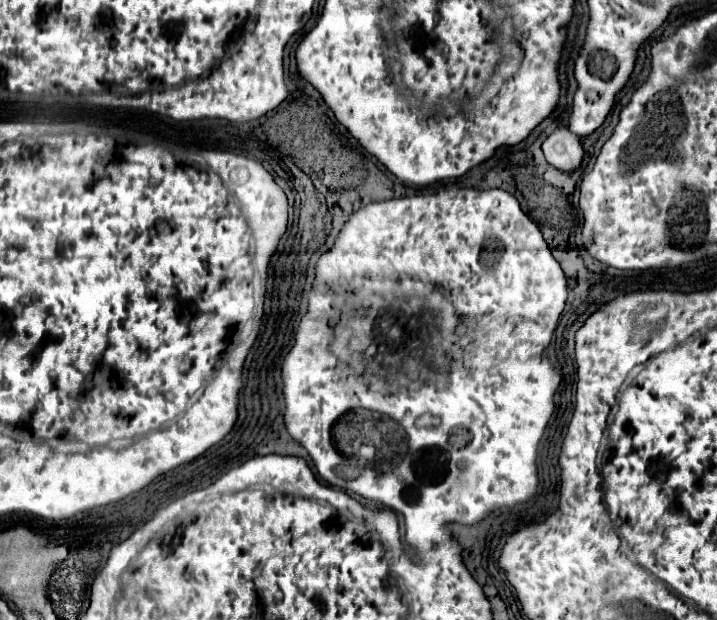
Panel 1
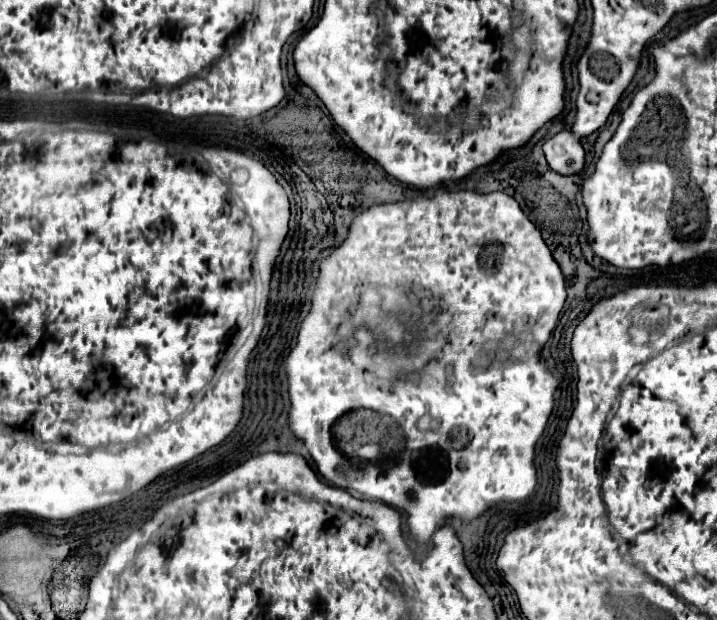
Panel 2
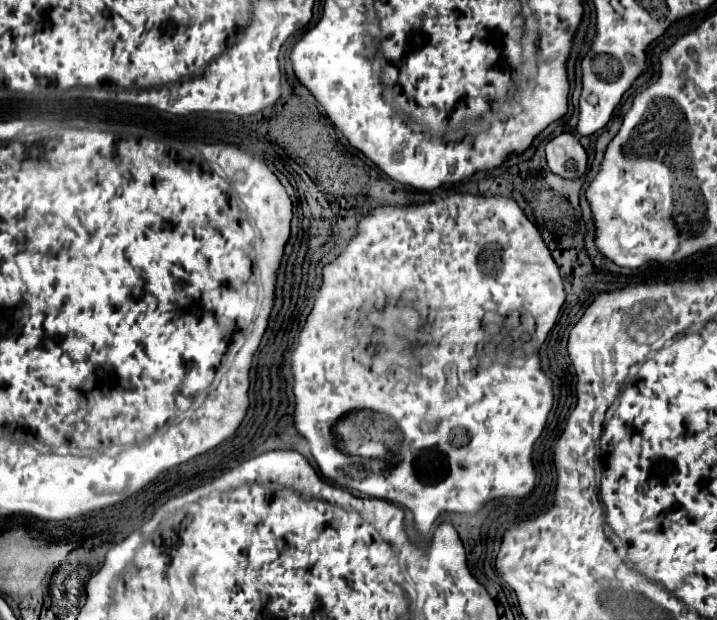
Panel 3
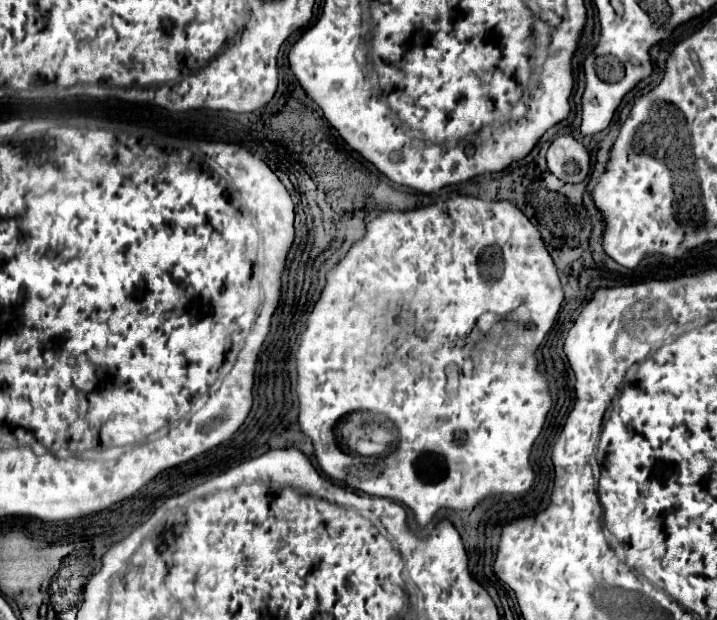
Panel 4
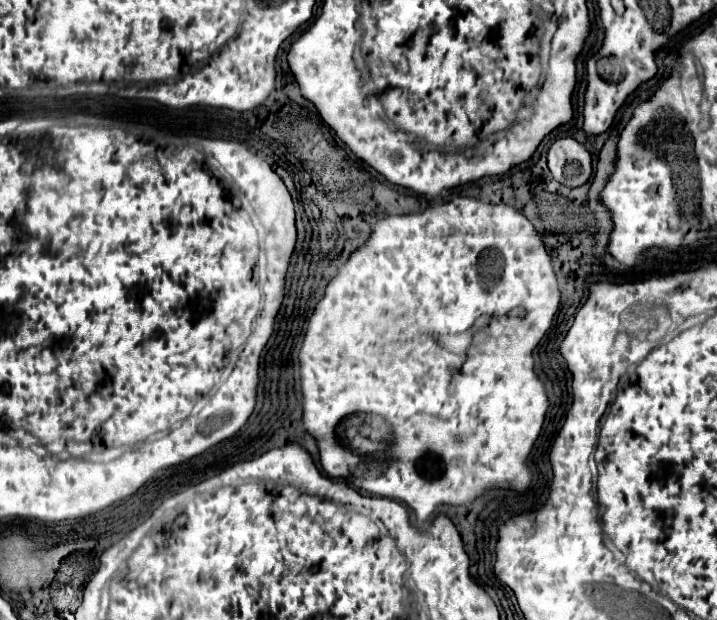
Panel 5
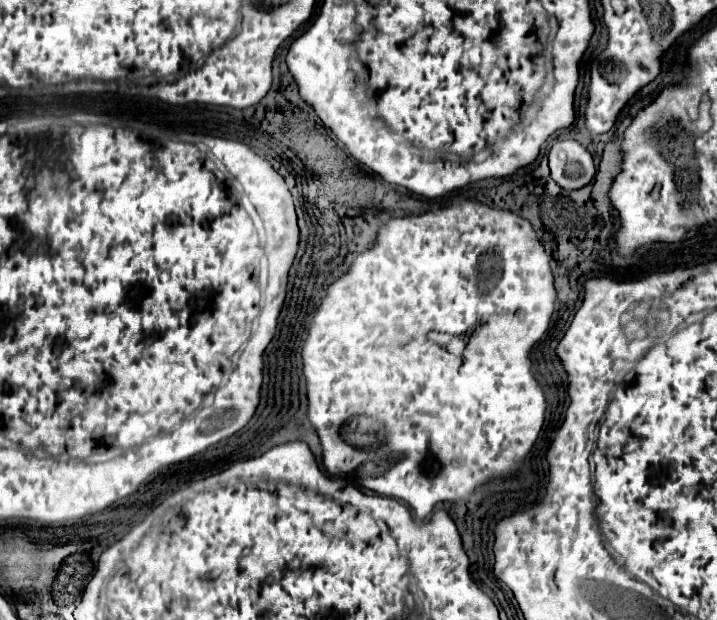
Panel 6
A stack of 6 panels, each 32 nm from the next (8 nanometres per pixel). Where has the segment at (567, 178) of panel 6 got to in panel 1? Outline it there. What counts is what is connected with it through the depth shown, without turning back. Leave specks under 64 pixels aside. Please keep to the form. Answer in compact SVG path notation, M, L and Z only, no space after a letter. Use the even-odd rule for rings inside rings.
M558 128L556 132L552 132L544 140L542 150L544 150L548 164L562 172L578 170L582 164L582 156L584 156L580 138L572 134L568 128Z

